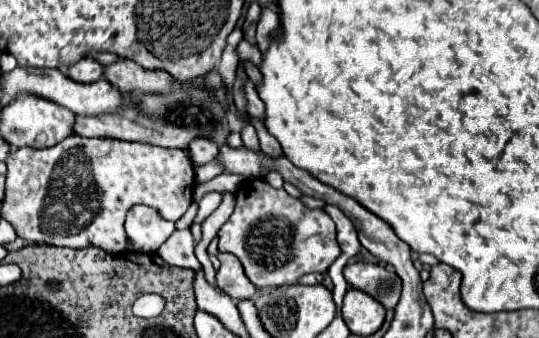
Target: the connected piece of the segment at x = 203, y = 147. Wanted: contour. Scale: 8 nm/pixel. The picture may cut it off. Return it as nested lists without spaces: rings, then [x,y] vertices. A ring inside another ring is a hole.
[[[194,138],[190,142],[190,158],[192,158],[194,168],[216,160],[216,156],[218,156],[218,146],[216,144],[212,144],[204,138]]]

